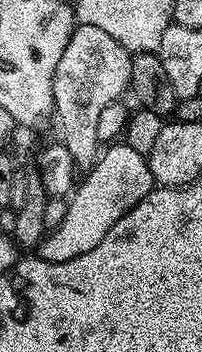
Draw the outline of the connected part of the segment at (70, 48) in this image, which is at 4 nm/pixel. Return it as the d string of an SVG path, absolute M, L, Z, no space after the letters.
M78 24L62 52L54 72L55 120L59 125L61 144L81 169L95 163L101 149L97 139L98 116L102 108L120 100L130 86L132 54L104 30L92 25Z

